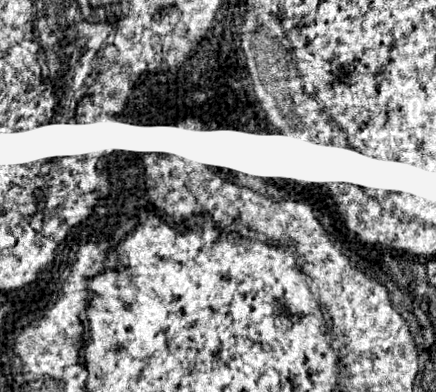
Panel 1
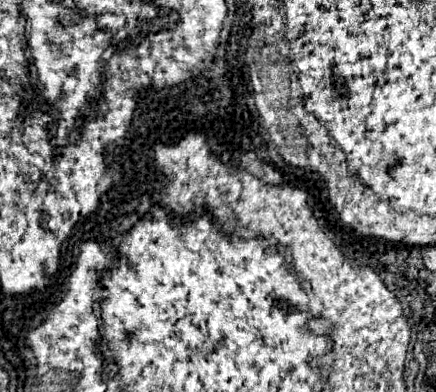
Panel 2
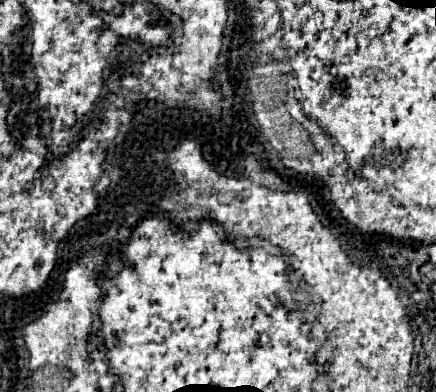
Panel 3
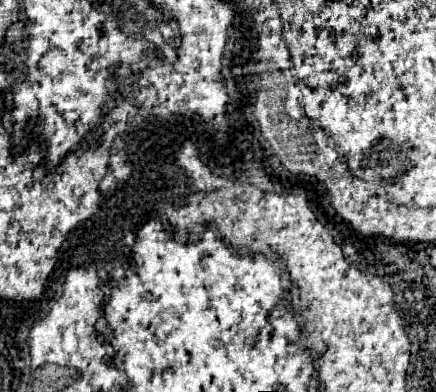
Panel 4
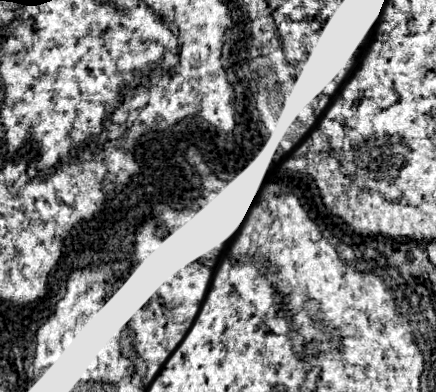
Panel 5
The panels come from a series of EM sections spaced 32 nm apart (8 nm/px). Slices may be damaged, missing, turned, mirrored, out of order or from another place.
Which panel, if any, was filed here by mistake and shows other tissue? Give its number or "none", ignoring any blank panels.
none

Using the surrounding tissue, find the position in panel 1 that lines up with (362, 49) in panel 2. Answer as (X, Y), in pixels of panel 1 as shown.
(365, 37)

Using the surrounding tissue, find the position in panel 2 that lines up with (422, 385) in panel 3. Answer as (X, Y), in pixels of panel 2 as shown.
(414, 379)

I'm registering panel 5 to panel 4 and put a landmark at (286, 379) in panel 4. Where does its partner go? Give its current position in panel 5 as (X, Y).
(283, 380)

